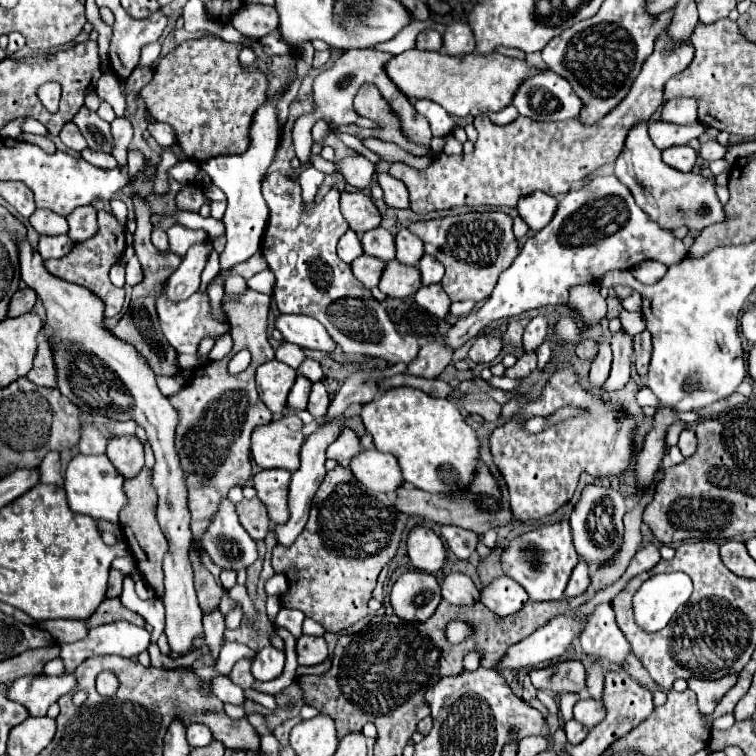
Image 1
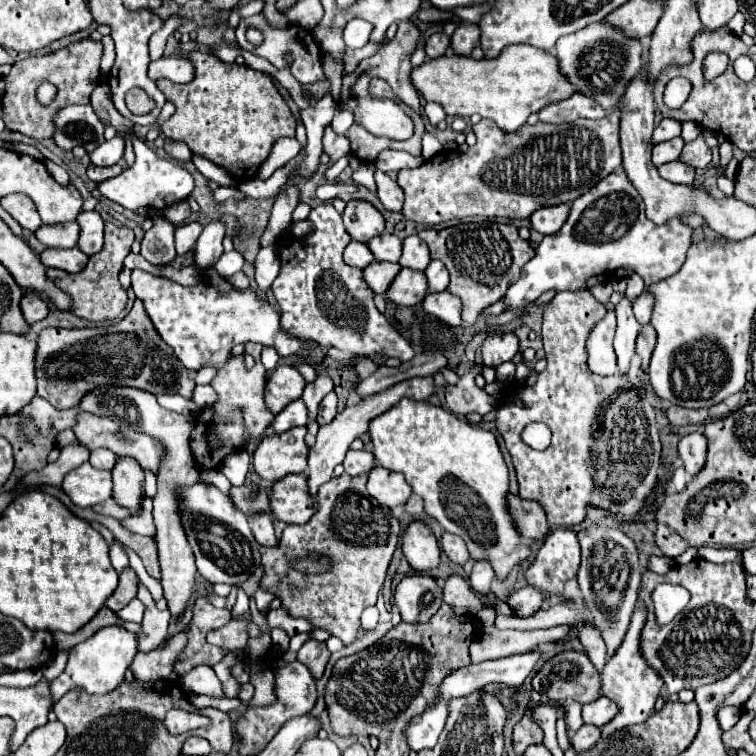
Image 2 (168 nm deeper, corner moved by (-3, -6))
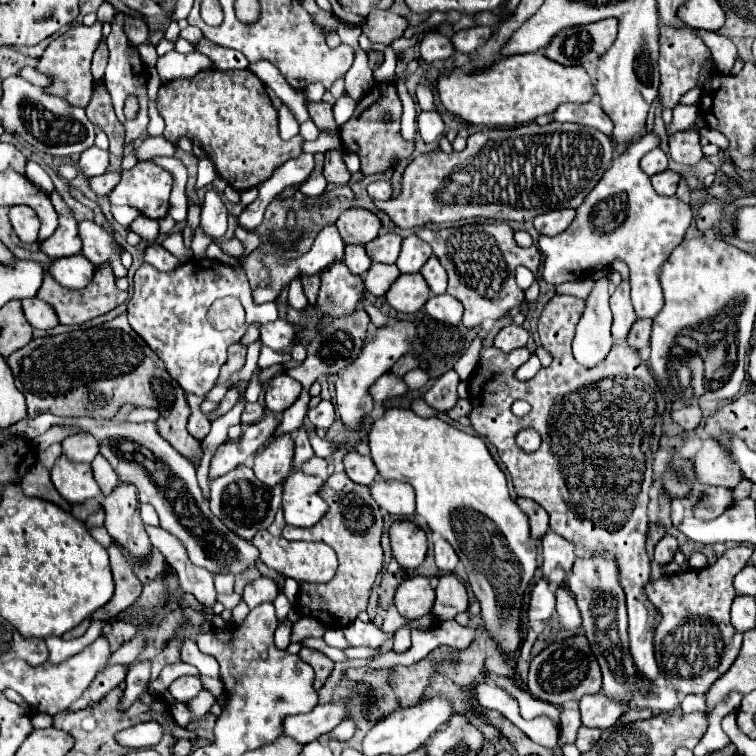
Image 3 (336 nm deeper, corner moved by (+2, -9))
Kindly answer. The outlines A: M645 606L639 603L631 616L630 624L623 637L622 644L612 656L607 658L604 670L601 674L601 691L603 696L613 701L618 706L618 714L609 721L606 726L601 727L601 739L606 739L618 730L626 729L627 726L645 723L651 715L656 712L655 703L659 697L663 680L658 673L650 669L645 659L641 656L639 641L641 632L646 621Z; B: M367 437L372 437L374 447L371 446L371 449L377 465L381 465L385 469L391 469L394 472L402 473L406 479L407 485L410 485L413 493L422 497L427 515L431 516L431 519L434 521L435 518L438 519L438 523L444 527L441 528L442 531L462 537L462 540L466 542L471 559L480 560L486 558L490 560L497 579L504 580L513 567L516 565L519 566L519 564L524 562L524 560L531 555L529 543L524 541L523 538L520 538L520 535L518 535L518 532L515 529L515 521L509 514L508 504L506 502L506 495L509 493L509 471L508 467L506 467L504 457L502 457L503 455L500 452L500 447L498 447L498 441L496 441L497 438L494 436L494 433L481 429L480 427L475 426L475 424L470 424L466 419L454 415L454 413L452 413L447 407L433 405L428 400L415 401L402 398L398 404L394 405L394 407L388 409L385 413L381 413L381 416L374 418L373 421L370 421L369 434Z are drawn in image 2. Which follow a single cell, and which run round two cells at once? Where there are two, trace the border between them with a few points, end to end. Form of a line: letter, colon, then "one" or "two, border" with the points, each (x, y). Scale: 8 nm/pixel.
A: one
B: one

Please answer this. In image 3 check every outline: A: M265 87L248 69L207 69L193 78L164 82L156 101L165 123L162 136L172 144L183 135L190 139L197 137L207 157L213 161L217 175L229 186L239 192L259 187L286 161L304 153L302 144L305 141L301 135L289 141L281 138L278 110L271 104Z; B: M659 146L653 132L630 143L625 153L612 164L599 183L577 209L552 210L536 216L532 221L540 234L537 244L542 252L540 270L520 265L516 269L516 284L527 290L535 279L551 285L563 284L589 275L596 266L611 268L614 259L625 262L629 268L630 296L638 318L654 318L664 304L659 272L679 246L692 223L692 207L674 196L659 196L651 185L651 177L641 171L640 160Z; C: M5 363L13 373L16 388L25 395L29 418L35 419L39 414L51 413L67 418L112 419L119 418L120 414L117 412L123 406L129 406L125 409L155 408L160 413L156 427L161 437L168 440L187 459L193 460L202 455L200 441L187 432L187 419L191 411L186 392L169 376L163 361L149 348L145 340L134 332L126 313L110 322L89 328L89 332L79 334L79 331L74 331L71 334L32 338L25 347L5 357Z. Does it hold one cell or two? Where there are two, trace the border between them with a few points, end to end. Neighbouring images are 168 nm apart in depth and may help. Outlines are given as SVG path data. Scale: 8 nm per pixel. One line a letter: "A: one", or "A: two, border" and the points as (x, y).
A: one
B: two, border (576, 209), (574, 217), (565, 229), (554, 235), (540, 235)
C: one

